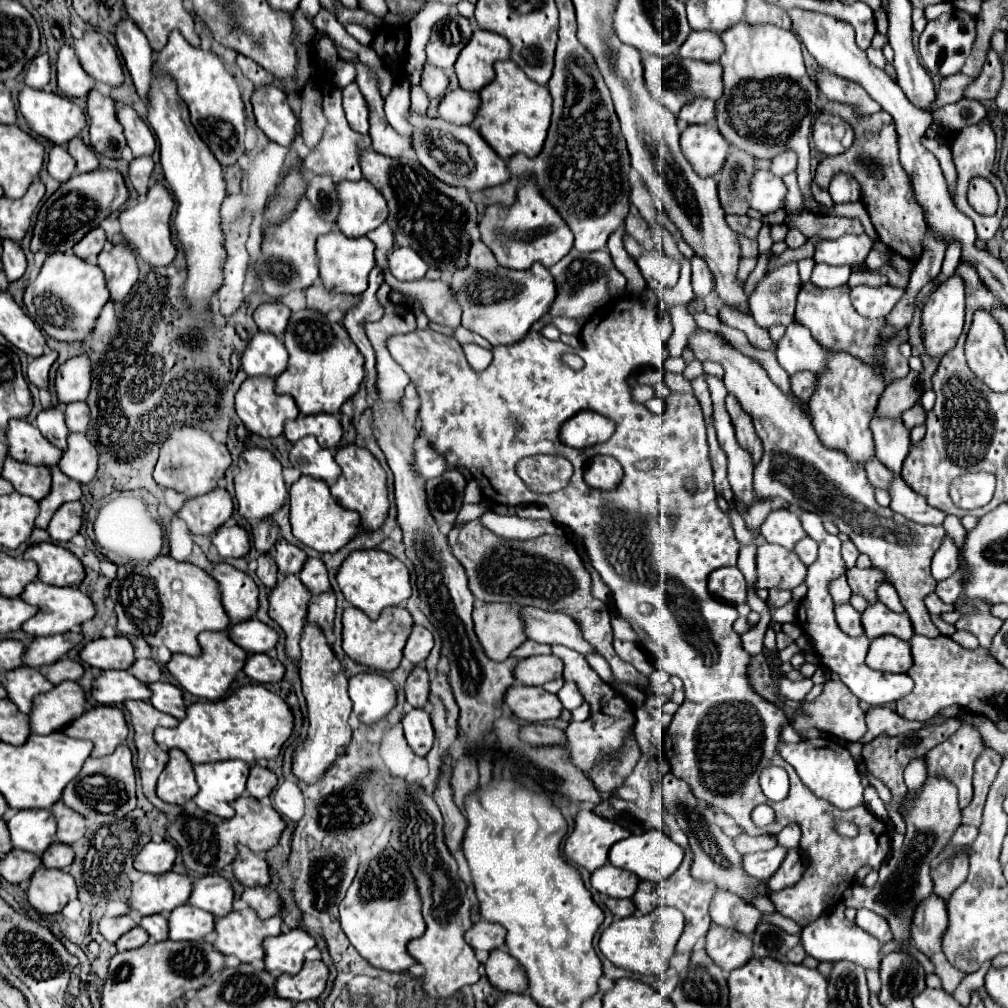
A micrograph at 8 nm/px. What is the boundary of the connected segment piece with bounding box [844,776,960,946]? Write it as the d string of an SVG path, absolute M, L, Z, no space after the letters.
M928 778L924 782L922 792L912 804L902 804L900 812L908 812L906 816L906 838L904 846L900 850L894 850L886 856L880 868L880 878L872 888L864 886L852 886L848 892L844 892L844 904L850 908L868 908L880 916L886 918L890 924L890 930L894 934L896 942L912 946L912 918L922 900L932 896L934 882L930 876L930 862L936 858L944 846L950 844L950 838L954 836L956 828L960 826L960 808L958 808L958 796L956 786L944 778Z

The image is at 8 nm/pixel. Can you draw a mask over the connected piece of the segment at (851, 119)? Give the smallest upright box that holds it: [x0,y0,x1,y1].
[816,100,926,264]

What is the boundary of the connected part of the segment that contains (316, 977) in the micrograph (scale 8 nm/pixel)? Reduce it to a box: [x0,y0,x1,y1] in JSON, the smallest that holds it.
[276,960,328,1002]

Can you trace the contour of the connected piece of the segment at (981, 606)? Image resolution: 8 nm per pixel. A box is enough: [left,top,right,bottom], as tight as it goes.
[956,600,1002,648]

